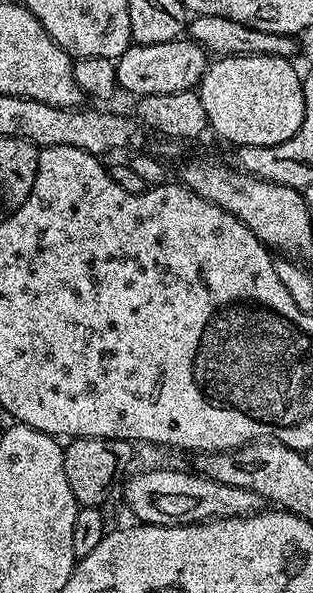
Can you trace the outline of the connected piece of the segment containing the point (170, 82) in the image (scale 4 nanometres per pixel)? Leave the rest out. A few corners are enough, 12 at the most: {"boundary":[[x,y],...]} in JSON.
{"boundary":[[198,43],[132,44],[115,61],[136,98],[195,89],[209,64]]}

